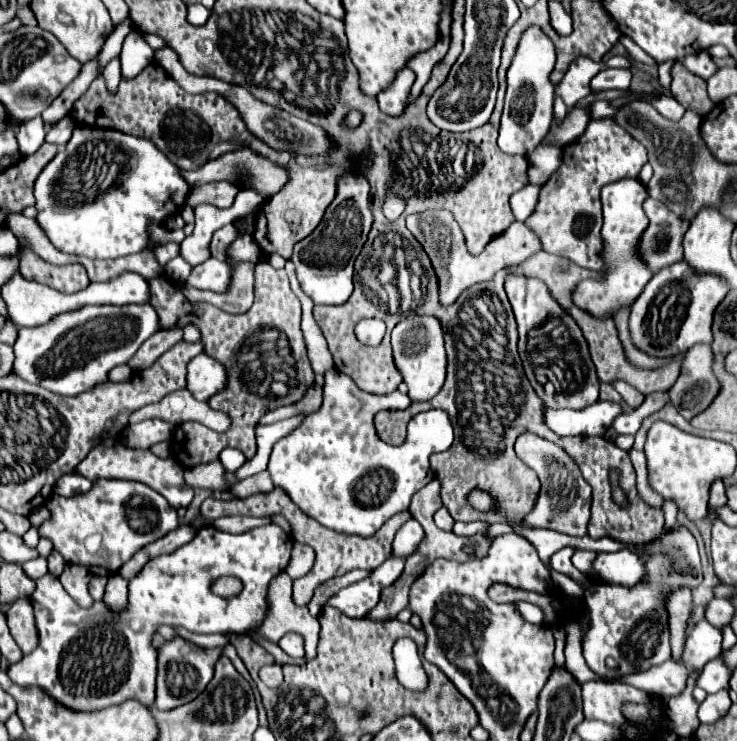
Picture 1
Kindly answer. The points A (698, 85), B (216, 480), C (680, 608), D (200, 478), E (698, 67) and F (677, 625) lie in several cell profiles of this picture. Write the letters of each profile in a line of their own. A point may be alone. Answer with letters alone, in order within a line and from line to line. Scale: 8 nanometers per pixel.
A
B D
C F
E

